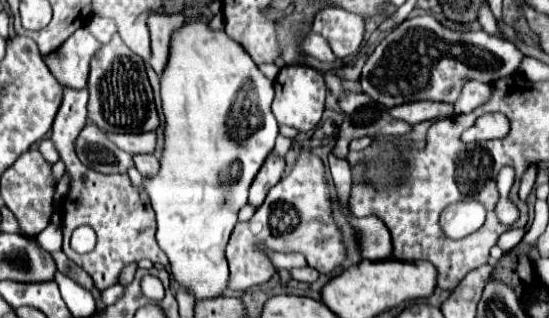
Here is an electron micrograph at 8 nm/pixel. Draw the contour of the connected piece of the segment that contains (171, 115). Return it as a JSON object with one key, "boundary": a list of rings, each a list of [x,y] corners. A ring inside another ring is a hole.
{"boundary":[[[190,16],[192,24],[184,24],[172,36],[172,58],[162,72],[162,110],[166,118],[164,154],[160,172],[154,178],[143,177],[135,167],[128,169],[133,185],[140,186],[156,212],[158,246],[170,260],[170,274],[178,288],[188,290],[196,302],[212,300],[228,290],[228,264],[224,256],[230,232],[236,226],[238,210],[248,202],[248,188],[274,148],[278,122],[270,110],[274,88],[246,54],[226,32],[212,32],[204,16]]]}

